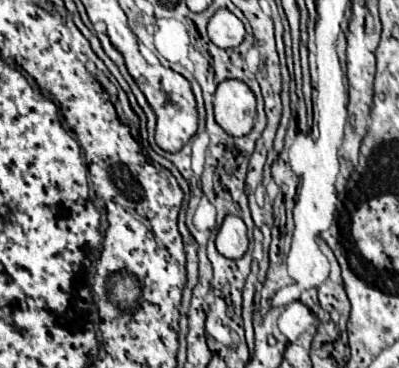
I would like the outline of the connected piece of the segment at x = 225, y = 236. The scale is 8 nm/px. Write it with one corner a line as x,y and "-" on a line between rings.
227,215
223,225
217,231
215,239
217,251
227,259
241,259
247,253
249,239
247,239
247,227
241,221
241,217

